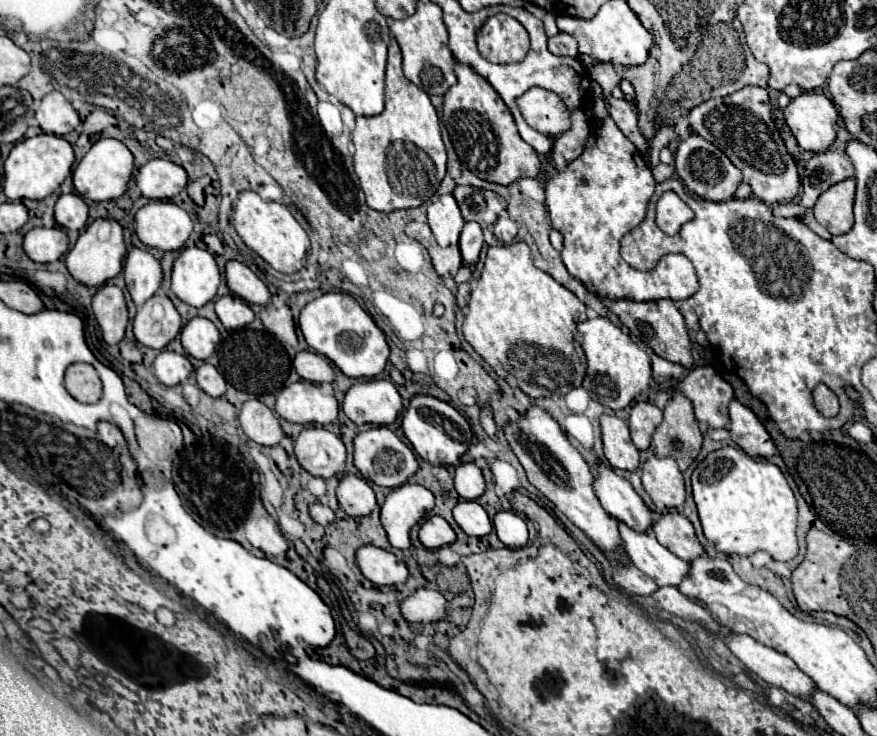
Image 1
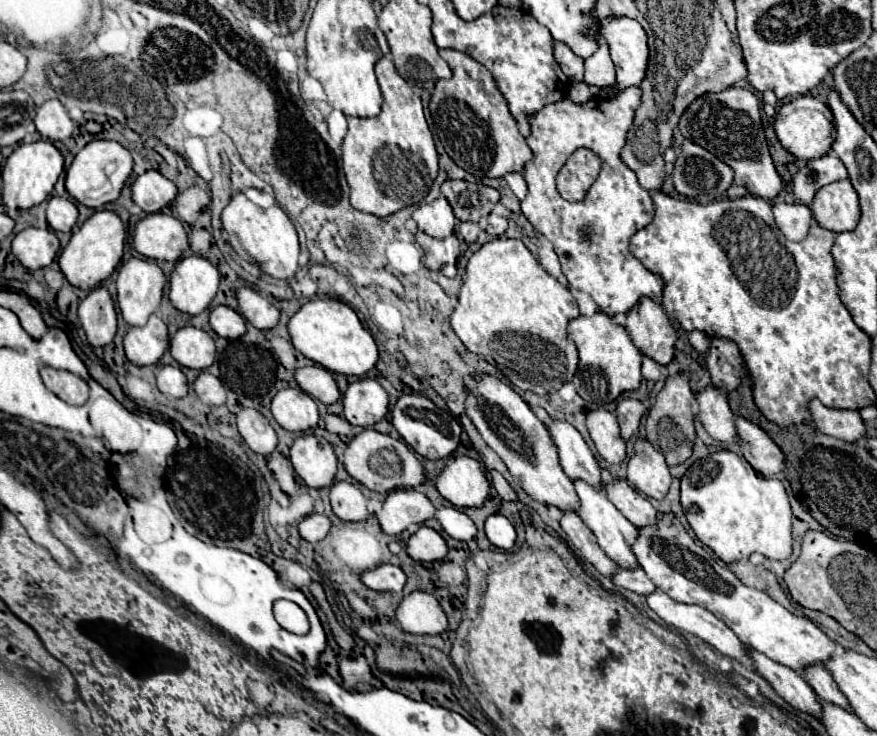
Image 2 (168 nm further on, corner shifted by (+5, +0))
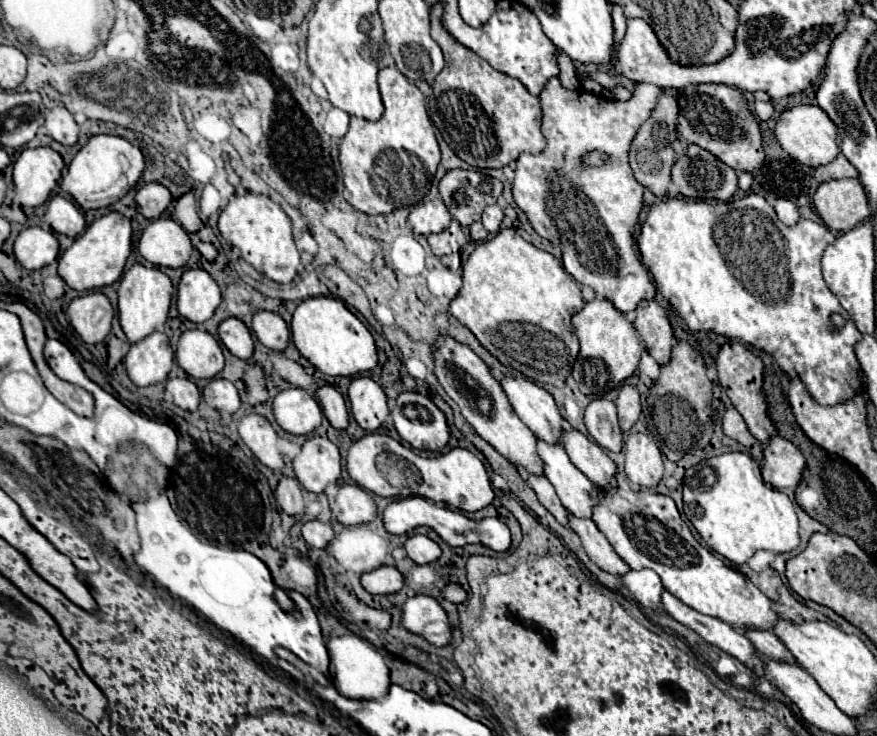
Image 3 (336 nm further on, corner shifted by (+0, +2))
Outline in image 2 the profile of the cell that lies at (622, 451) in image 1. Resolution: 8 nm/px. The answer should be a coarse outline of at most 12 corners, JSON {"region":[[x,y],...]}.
{"region":[[589,412],[587,428],[601,458],[627,458],[617,418]]}

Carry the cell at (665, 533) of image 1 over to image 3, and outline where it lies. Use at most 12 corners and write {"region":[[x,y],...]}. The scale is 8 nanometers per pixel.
{"region":[[578,430],[558,444],[596,486],[616,486],[616,464]]}

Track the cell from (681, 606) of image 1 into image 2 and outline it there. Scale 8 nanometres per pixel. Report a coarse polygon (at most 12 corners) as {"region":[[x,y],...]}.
{"region":[[621,570],[611,580],[615,586],[639,596],[653,594],[657,586],[643,570]]}

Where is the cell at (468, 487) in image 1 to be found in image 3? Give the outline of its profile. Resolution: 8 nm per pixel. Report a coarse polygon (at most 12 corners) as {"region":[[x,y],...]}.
{"region":[[386,434],[350,446],[350,478],[382,498],[464,512],[494,500],[466,448],[422,458]]}

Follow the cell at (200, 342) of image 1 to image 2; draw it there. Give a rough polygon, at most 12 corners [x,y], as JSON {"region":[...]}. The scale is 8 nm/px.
{"region":[[195,326],[171,338],[171,356],[187,368],[215,362],[211,336]]}

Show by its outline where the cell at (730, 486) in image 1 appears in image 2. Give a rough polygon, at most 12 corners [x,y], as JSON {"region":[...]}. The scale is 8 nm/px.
{"region":[[731,450],[691,464],[681,506],[725,564],[792,554],[783,482]]}

